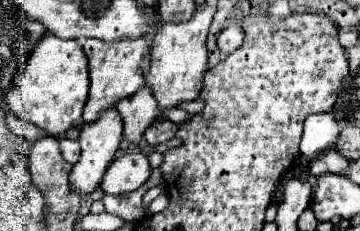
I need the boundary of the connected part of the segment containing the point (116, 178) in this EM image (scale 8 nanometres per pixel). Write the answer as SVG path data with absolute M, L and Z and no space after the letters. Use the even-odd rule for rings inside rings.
M129 153L115 159L101 183L101 189L111 195L125 195L139 189L151 175L151 165L143 153Z

